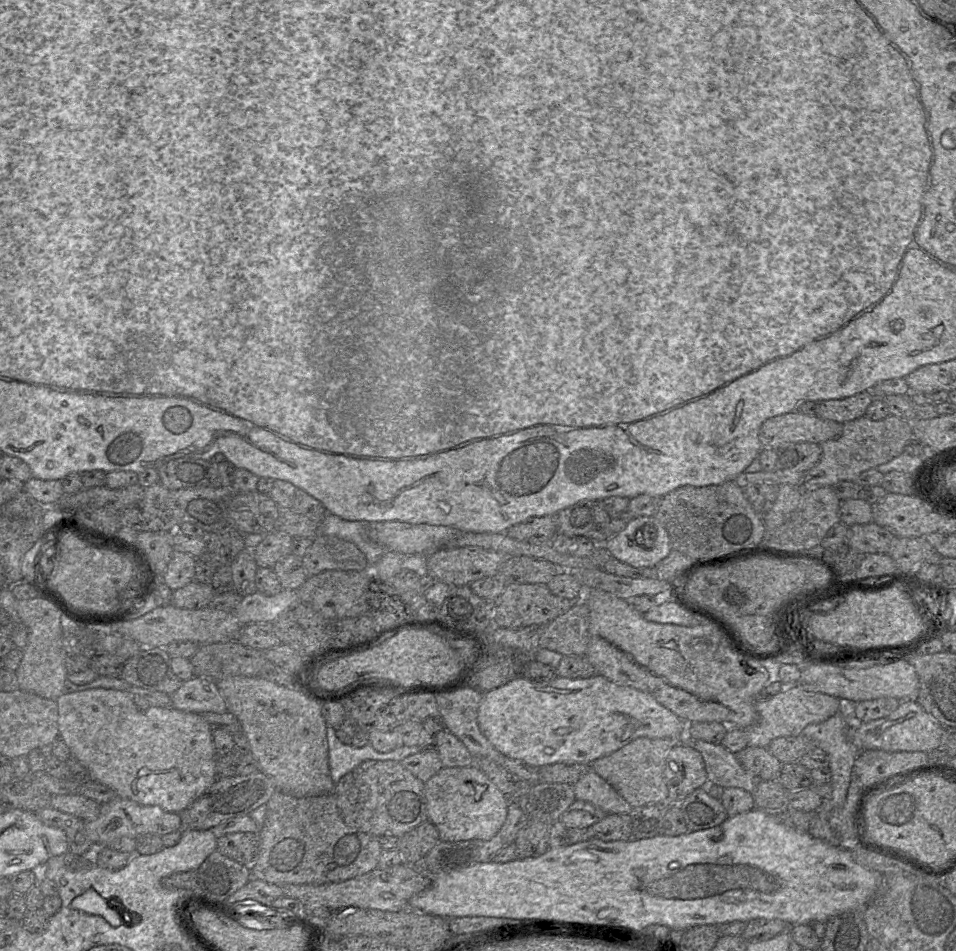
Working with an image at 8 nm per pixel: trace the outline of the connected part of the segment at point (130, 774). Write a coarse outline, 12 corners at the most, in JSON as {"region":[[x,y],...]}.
{"region":[[63,693],[59,738],[119,797],[181,813],[217,780],[202,714]]}

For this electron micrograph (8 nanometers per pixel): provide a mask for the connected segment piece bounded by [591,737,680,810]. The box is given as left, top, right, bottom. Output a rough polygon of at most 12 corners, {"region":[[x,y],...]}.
{"region":[[639,737],[591,770],[633,807],[668,806],[680,739]]}

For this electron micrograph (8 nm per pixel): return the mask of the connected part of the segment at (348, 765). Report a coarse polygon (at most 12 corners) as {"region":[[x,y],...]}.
{"region":[[327,726],[329,769],[335,784],[367,760],[401,762],[422,750],[400,746],[380,753],[369,743],[343,744]]}

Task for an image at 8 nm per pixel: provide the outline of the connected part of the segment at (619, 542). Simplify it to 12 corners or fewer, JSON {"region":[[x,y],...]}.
{"region":[[655,516],[634,517],[603,545],[635,568],[672,550]]}

